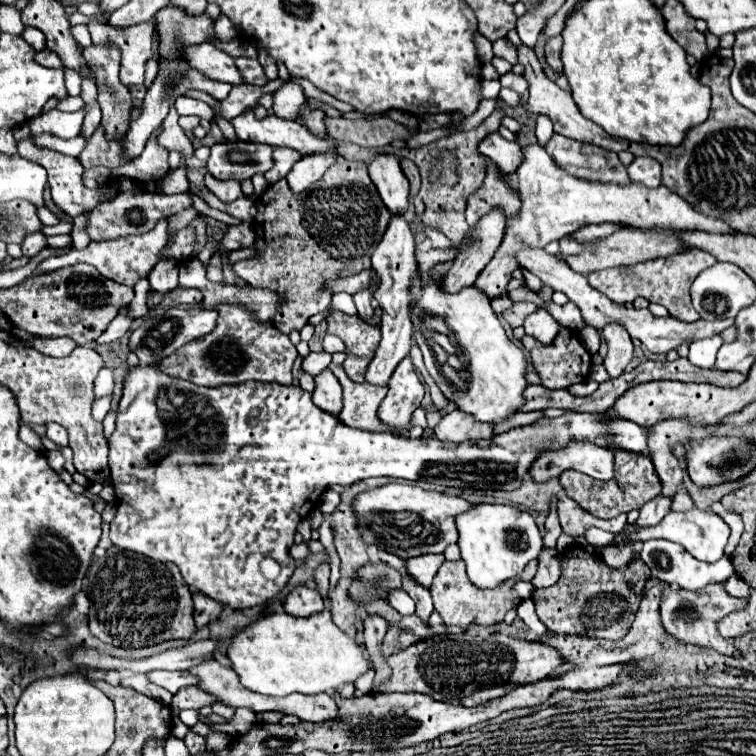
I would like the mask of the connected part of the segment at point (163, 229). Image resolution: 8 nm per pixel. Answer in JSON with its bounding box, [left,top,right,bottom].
[34,220,168,288]

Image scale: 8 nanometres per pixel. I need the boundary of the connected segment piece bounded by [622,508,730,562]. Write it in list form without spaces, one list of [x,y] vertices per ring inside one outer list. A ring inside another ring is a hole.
[[[692,508],[688,512],[670,512],[662,518],[662,522],[658,522],[656,526],[632,526],[628,524],[624,530],[622,530],[624,538],[628,540],[640,540],[640,542],[646,542],[650,538],[664,538],[664,540],[670,540],[670,542],[678,542],[682,544],[694,558],[698,560],[704,560],[704,562],[716,562],[724,556],[724,546],[728,542],[728,536],[730,536],[730,528],[728,524],[714,512],[706,512],[706,510],[700,510],[700,508]]]

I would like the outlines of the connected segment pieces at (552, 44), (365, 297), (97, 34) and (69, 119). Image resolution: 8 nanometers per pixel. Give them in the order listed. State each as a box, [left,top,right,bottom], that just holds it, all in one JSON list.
[[546,36,562,74],[352,282,380,324],[88,22,154,86],[28,110,86,138]]

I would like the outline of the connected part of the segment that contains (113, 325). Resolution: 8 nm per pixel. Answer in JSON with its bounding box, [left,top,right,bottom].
[96,312,134,344]

